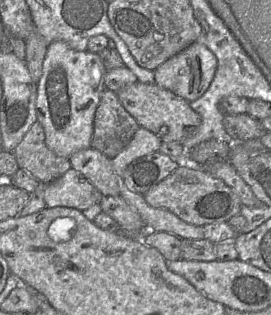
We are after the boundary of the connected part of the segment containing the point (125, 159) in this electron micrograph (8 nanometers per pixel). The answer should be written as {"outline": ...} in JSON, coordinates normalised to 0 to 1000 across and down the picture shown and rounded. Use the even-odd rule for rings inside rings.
{"outline":[[[517,400],[476,457],[410,505],[424,549],[458,568],[461,537],[487,511],[579,483],[594,454],[598,448],[583,432]]]}

